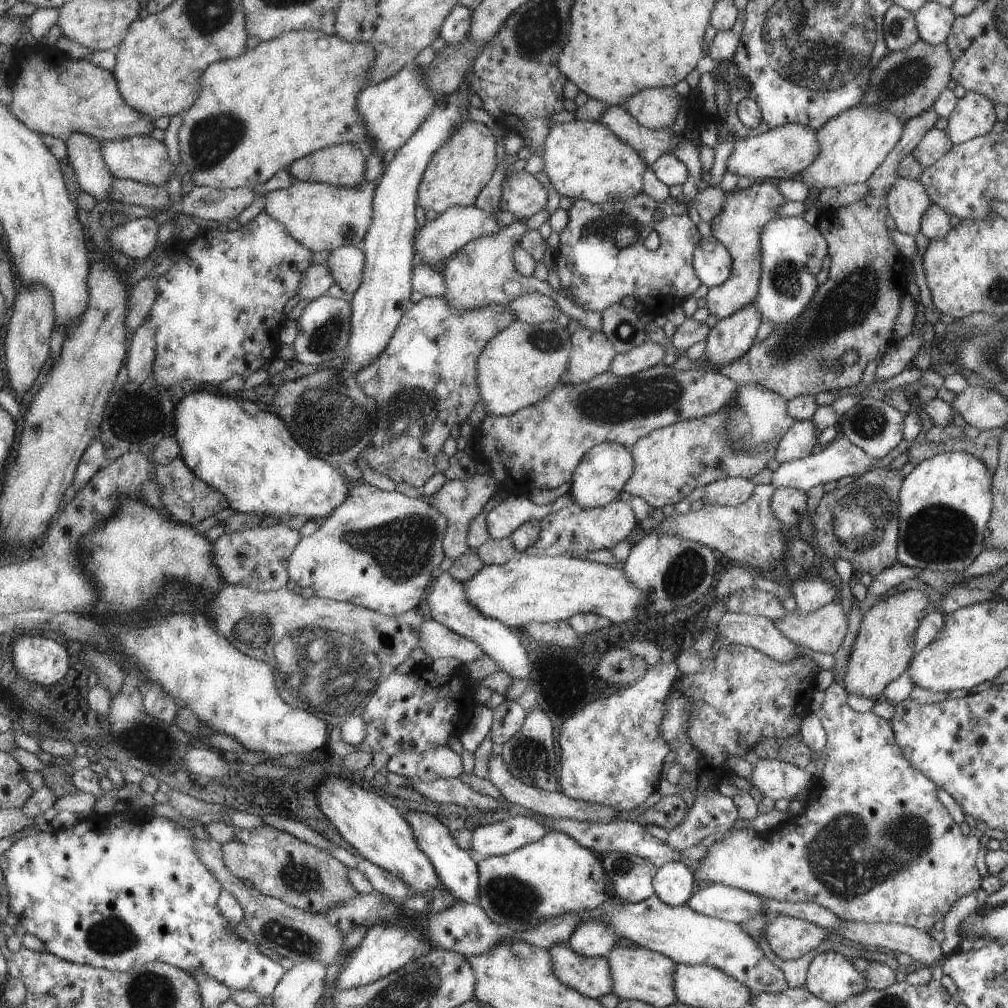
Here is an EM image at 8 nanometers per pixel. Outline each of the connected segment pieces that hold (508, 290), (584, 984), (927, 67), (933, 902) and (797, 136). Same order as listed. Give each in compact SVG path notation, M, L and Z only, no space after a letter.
M515 221L499 228L499 232L495 234L485 234L467 242L444 261L439 266L439 271L445 282L445 292L442 297L445 298L447 306L451 306L453 310L473 310L485 308L489 304L509 304L513 298L525 292L538 292L543 296L549 296L557 304L561 313L567 314L571 319L577 319L582 328L602 332L601 313L587 312L567 298L562 290L554 290L547 281L541 282L533 276L524 277L515 270L511 256L526 231L527 226L524 221Z
M567 942L547 948L547 954L551 955L551 966L561 984L592 999L611 993L611 969L605 956L579 956L567 946Z
M917 39L911 46L900 51L888 51L885 57L870 73L870 81L865 86L860 104L877 108L883 112L893 112L897 118L905 123L909 118L923 113L939 94L945 90L949 82L951 58L947 54L945 41L936 45Z
M835 681L831 682L823 691L824 696L818 717L826 730L827 743L823 750L827 756L821 770L821 780L811 789L805 802L805 812L799 814L799 816L791 817L777 830L766 833L759 833L753 828L740 828L739 824L736 824L730 834L725 834L721 840L707 846L705 848L707 854L701 860L694 862L695 880L700 881L702 885L721 883L728 887L735 887L779 902L815 903L827 910L831 910L835 916L839 916L844 921L863 921L875 924L897 923L927 932L937 920L943 919L945 912L951 908L951 904L957 898L971 892L971 890L980 888L983 874L977 874L977 868L975 868L975 856L977 856L977 850L979 850L977 834L976 838L973 838L973 832L967 836L963 836L959 832L959 826L951 820L951 816L947 814L947 810L943 808L943 804L935 796L937 794L935 783L931 782L930 778L925 778L922 771L915 770L915 767L907 762L907 758L899 750L898 742L893 742L893 732L889 728L888 720L876 716L871 711L862 713L851 710L847 706L845 688Z
M787 123L762 132L751 138L741 138L733 143L726 159L726 172L741 180L783 181L794 178L818 157L819 142L816 131L801 124Z

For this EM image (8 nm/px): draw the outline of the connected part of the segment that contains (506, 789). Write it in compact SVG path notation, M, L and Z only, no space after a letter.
M496 749L489 756L487 774L488 780L491 781L504 800L511 802L511 804L523 806L523 808L527 808L527 810L530 810L537 815L587 822L609 822L609 820L619 819L619 814L617 814L618 811L614 811L613 808L609 808L608 806L570 799L566 794L561 794L560 790L547 792L543 789L527 786L526 784L519 782L519 779L516 779L514 775L507 770L506 764L503 762Z

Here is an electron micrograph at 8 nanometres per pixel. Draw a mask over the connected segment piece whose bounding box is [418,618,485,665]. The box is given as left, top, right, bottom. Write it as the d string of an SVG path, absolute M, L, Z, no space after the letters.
M426 618L419 626L418 647L432 661L440 658L454 658L462 662L462 665L485 654L473 640L467 640L467 638L451 632L431 618Z

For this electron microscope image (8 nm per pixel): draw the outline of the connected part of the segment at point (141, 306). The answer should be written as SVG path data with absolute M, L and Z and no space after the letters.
M146 276L131 287L131 298L127 298L127 302L131 302L131 306L127 308L127 330L131 330L131 333L141 326L143 318L148 316L149 309L158 296L155 290L157 278L159 276Z

